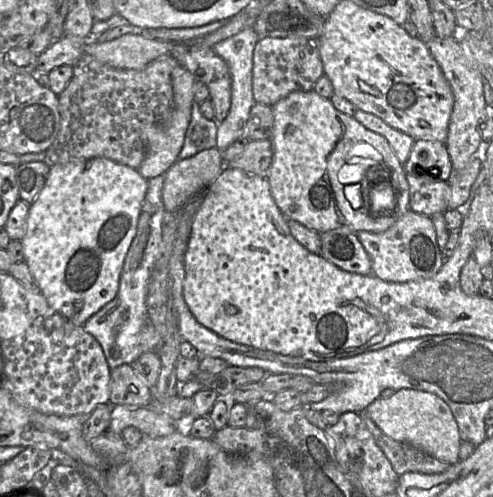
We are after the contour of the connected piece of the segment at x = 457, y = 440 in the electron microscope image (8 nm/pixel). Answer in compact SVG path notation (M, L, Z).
M403 388L388 398L377 398L365 410L375 424L389 437L408 443L450 465L460 461L461 437L450 406L434 393Z

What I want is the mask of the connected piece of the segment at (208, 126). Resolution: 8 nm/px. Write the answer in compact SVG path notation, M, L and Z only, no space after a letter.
M194 100L191 119L178 160L189 158L202 150L216 147L218 125L219 123L215 119L207 119L202 115L200 103Z

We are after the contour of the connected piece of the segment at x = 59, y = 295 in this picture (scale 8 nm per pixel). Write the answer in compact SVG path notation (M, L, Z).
M103 157L76 159L50 165L45 185L29 205L26 231L21 239L24 261L49 306L83 326L104 305L115 298L127 251L148 189L148 180L137 169Z

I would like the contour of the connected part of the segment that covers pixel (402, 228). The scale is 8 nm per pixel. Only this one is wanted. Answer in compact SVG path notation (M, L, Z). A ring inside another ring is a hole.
M412 210L397 216L393 225L381 233L355 232L371 259L373 275L388 282L408 282L433 277L442 267L445 258L436 239L431 217Z

